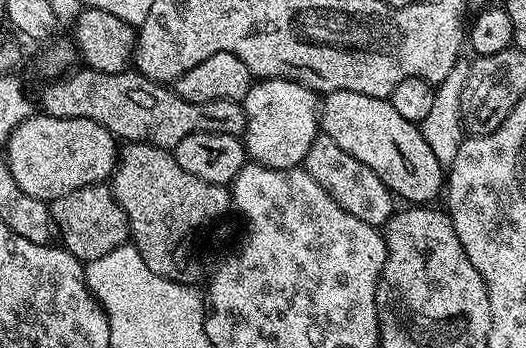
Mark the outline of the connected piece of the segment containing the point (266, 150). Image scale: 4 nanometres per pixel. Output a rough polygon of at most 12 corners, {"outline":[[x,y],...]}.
{"outline":[[265,77],[241,104],[248,158],[302,166],[321,101],[300,81]]}

